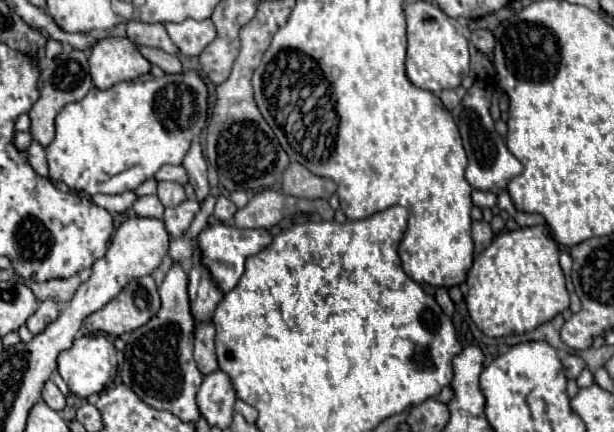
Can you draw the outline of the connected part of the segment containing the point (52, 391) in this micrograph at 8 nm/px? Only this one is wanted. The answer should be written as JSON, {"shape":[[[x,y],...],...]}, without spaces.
{"shape":[[[51,379],[43,387],[43,401],[55,411],[63,411],[63,407],[65,407],[65,397],[63,397],[59,387]]]}

